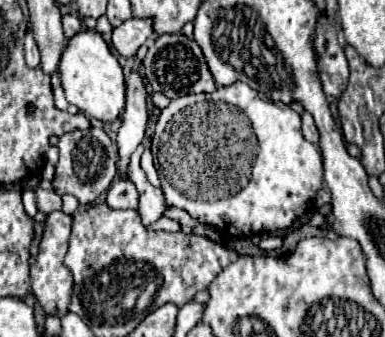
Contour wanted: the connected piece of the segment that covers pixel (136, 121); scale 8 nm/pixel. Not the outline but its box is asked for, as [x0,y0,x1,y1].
[117,70,149,178]

